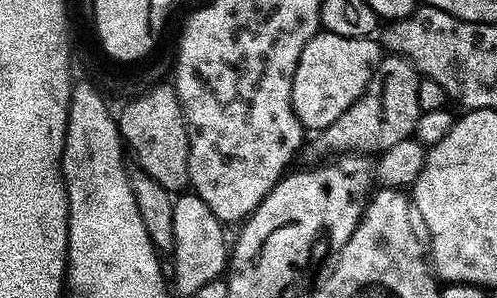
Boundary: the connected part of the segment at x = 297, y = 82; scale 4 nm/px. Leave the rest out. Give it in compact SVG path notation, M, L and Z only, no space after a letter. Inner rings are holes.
M317 32L302 48L292 81L292 107L305 131L325 130L354 100L361 98L381 57L382 46L375 37L351 38Z

